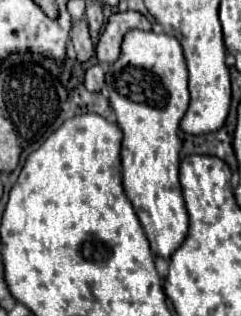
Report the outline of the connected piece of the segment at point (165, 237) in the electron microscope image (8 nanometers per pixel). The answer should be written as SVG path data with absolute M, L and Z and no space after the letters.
M129 30L121 54L105 74L109 104L123 132L123 188L149 238L151 250L169 258L187 236L189 218L179 186L179 120L189 106L187 66L181 44L169 34Z

